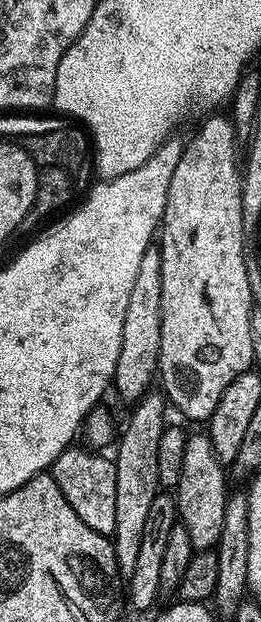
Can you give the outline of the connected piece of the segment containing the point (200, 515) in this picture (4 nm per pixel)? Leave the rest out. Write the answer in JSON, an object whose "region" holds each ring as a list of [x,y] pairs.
{"region":[[[206,431],[191,432],[184,447],[184,467],[176,486],[177,520],[188,527],[195,550],[213,549],[224,528],[224,507],[228,496],[224,464],[213,449],[212,439]]]}

